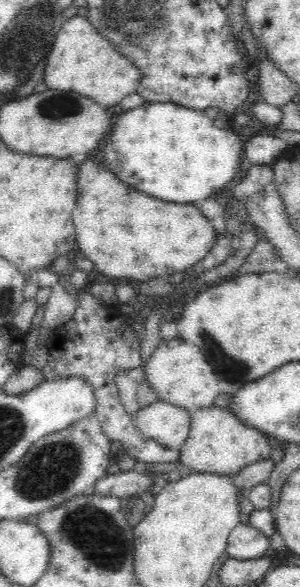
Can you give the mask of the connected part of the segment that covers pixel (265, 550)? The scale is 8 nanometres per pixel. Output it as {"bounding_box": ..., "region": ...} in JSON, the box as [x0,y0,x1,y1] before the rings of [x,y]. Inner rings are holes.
{"bounding_box":[226,524,271,560],"region":[[[239,524],[230,532],[226,553],[237,560],[261,558],[271,553],[269,537],[250,524]]]}

